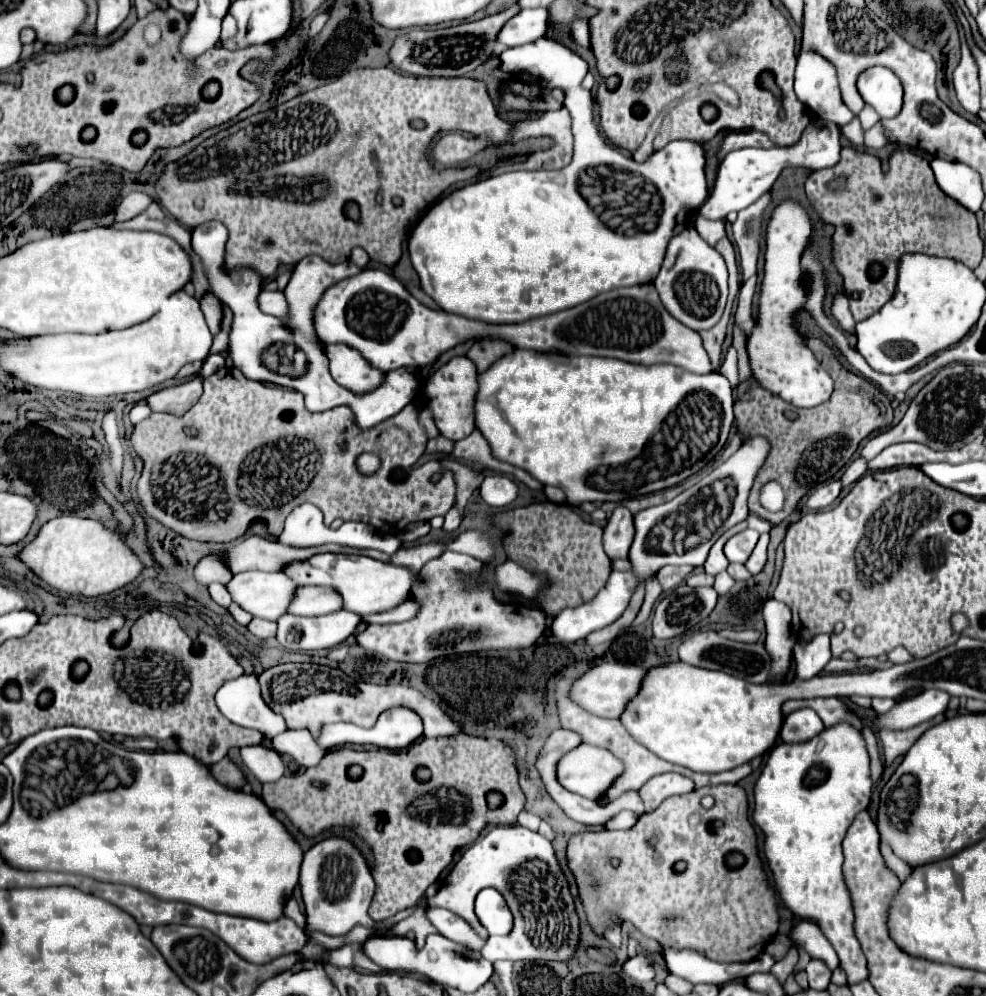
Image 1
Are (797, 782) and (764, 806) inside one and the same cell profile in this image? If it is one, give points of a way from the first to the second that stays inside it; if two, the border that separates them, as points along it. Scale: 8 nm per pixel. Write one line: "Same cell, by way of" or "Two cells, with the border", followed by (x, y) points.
Same cell, by way of (783, 796)

